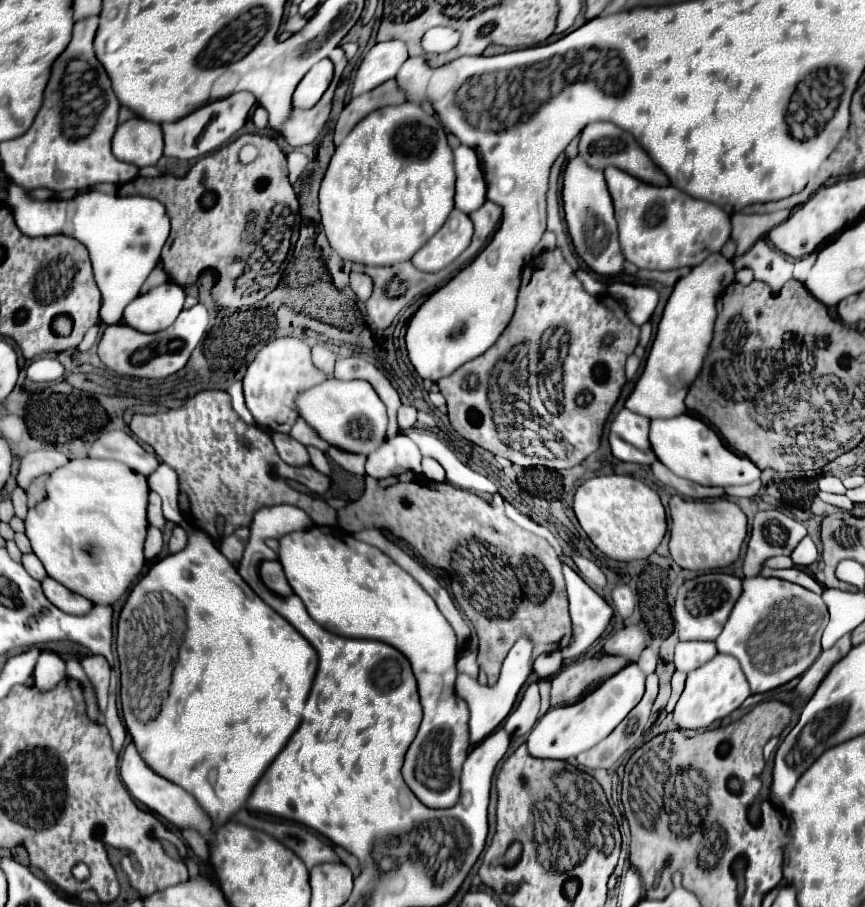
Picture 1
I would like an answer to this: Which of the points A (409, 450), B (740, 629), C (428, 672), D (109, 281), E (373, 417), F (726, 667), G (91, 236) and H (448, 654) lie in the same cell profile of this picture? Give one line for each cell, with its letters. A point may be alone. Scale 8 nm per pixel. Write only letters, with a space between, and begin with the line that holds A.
A
B
C H
D G
E
F

